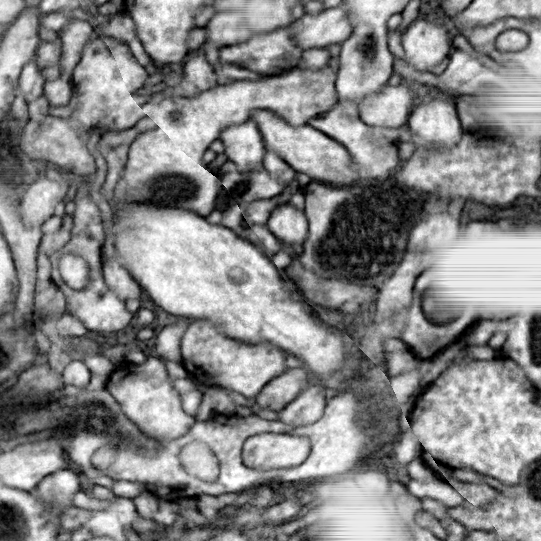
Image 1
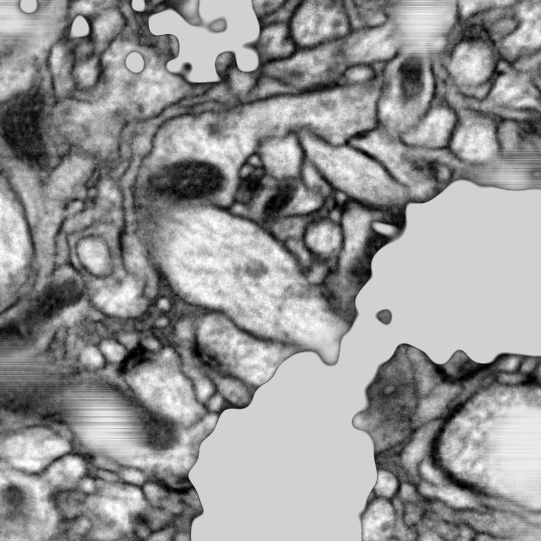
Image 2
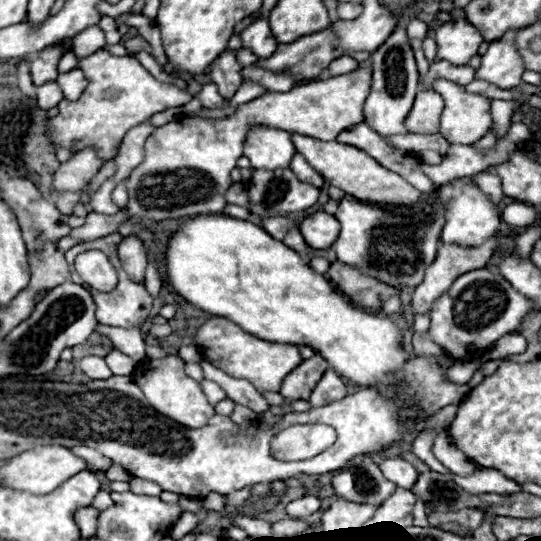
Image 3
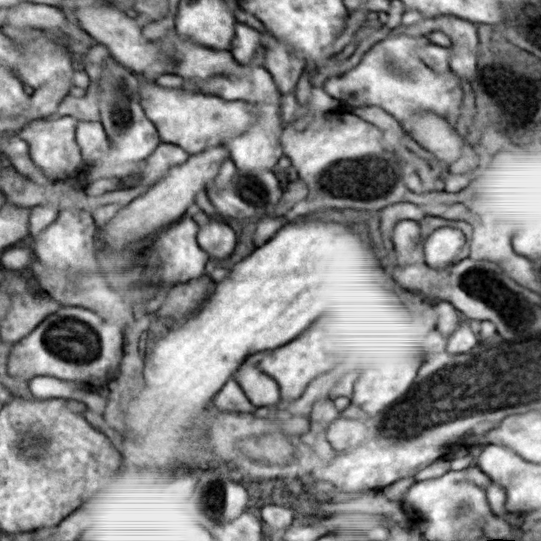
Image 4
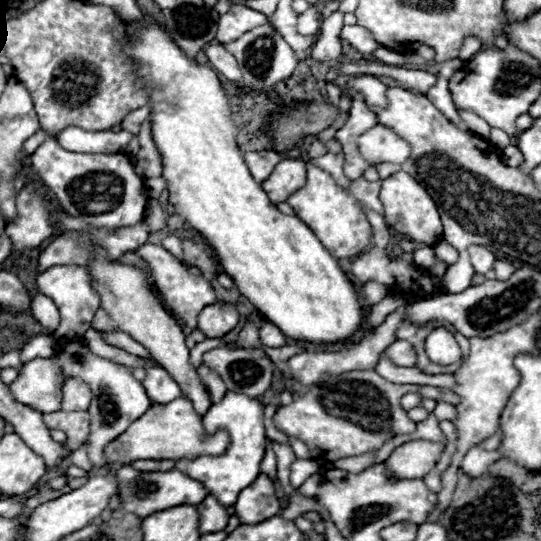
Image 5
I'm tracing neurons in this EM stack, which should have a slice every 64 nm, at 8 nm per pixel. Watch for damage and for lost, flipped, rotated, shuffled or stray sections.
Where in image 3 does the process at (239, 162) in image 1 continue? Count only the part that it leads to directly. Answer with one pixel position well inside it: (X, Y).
(272, 149)

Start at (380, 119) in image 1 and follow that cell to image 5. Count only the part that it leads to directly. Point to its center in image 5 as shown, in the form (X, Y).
(77, 395)

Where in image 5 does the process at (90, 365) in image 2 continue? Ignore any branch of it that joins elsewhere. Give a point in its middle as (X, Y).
(482, 258)

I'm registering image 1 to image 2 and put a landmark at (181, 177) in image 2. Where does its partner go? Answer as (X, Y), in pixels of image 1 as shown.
(158, 188)

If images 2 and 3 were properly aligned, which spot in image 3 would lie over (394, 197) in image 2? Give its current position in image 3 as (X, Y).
(388, 187)

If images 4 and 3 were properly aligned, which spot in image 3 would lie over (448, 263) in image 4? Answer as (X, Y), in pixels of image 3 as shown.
(95, 286)

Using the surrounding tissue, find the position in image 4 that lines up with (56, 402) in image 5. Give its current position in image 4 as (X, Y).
(69, 126)

